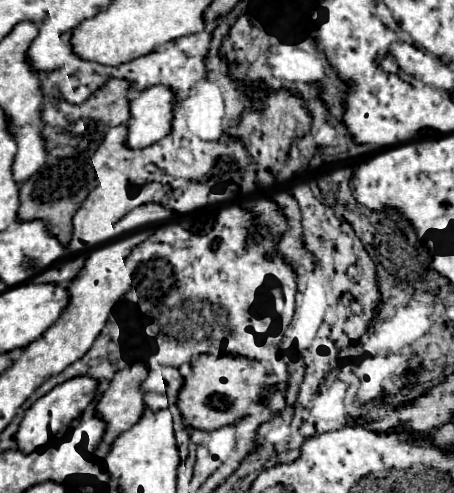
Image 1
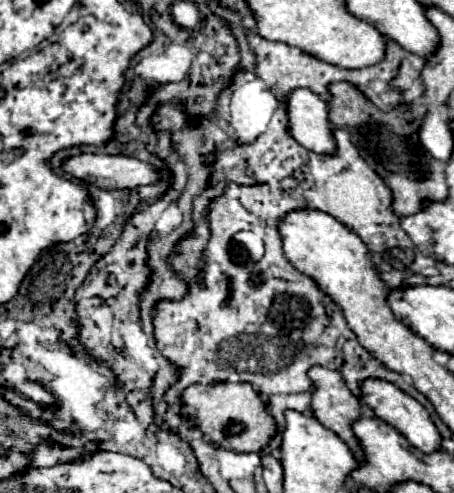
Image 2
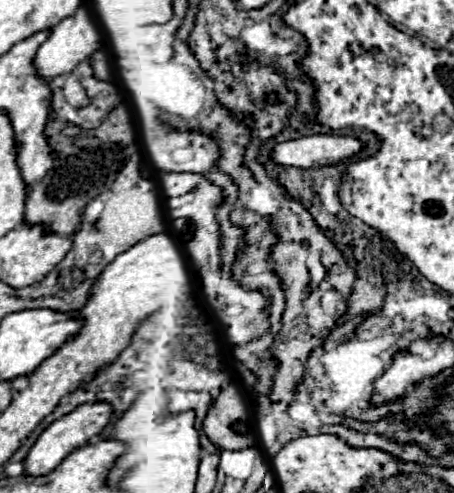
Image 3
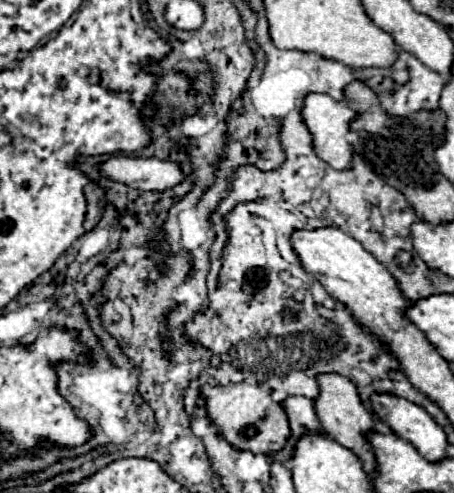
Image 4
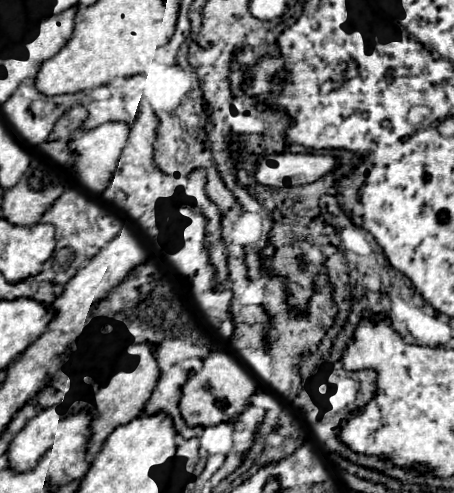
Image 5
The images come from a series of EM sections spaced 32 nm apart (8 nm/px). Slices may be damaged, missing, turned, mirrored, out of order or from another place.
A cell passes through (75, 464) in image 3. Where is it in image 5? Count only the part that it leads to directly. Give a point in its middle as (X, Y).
(59, 459)

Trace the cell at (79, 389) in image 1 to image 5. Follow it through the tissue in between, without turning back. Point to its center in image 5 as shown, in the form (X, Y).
(44, 431)

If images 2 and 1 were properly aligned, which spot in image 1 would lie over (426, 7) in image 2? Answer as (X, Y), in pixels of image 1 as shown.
(33, 28)

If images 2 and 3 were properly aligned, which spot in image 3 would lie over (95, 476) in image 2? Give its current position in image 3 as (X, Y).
(343, 455)

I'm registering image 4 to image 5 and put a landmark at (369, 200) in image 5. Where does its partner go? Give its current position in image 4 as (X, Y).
(80, 207)

